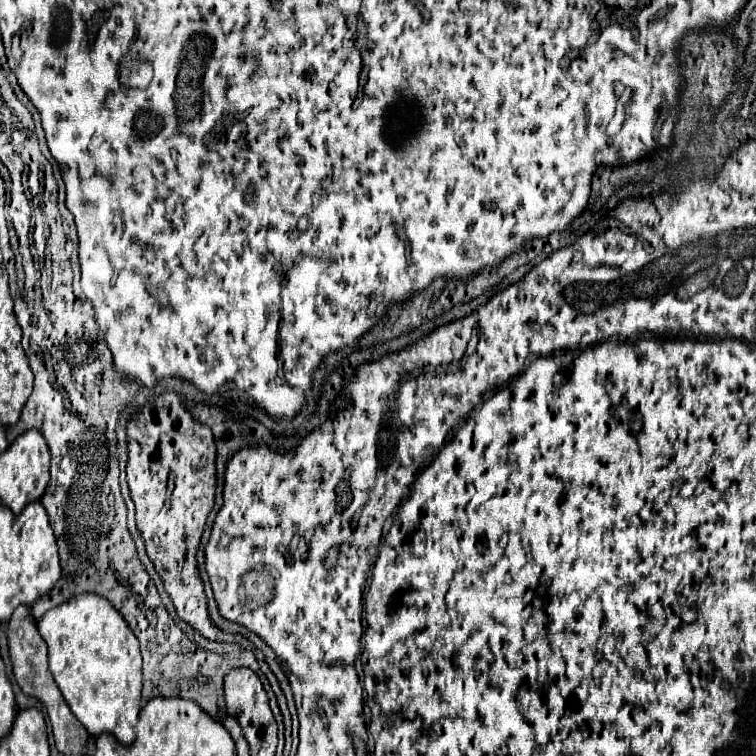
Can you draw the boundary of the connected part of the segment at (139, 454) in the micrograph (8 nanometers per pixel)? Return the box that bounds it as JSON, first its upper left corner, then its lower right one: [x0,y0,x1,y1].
[128,391,292,751]

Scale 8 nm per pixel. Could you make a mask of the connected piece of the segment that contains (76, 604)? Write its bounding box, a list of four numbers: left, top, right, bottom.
[38,593,142,745]

